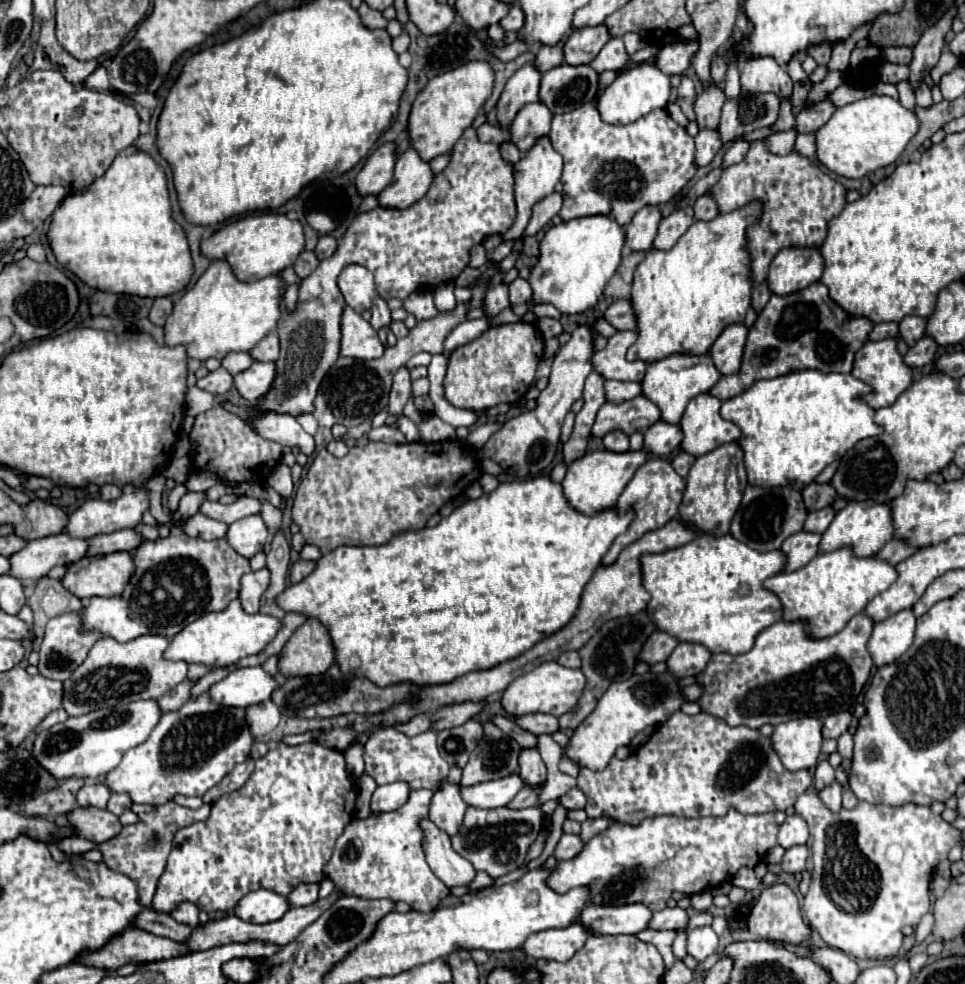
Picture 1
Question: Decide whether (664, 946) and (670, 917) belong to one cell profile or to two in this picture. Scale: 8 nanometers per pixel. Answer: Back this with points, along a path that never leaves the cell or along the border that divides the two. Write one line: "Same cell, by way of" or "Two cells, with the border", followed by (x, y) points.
Two cells, with the border (647, 928), (662, 931), (674, 930), (678, 933)

